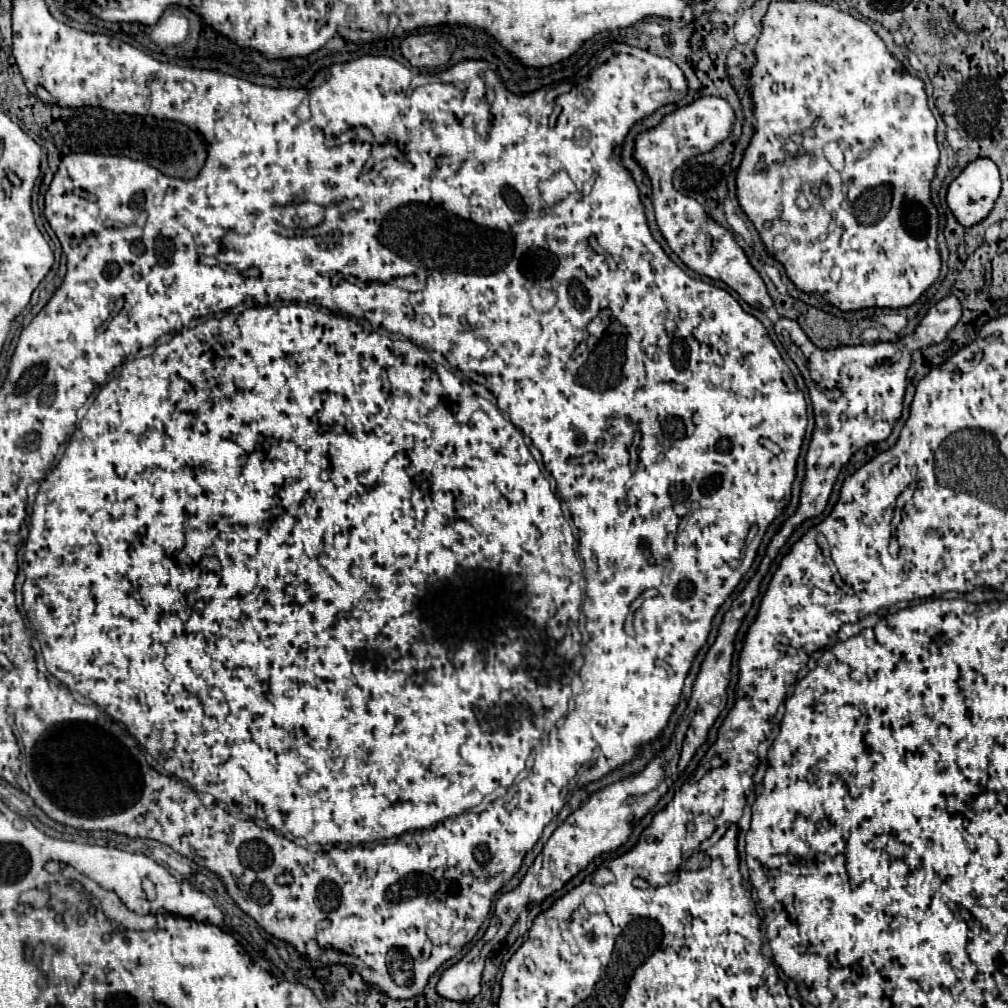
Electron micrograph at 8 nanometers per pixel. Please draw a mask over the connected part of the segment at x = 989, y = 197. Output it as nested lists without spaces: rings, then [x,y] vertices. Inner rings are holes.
[[[976,159],[972,161],[960,175],[958,179],[954,179],[948,187],[948,195],[946,195],[946,201],[948,201],[948,207],[952,209],[954,217],[958,219],[960,225],[964,227],[972,227],[980,221],[984,221],[988,217],[988,213],[994,209],[994,203],[1000,195],[1000,173],[998,173],[998,167],[992,159]]]

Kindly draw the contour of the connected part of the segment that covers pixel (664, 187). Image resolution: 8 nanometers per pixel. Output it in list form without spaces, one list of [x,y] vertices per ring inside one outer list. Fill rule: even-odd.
[[[700,97],[666,115],[656,127],[642,131],[634,141],[632,157],[652,181],[652,205],[654,205],[656,223],[660,227],[660,233],[668,241],[670,249],[682,259],[682,263],[692,271],[696,271],[698,275],[706,275],[714,281],[726,283],[750,307],[766,311],[772,307],[772,299],[766,291],[766,285],[760,279],[760,275],[752,269],[744,251],[736,245],[730,231],[706,219],[706,211],[698,201],[674,191],[672,187],[674,169],[680,167],[686,159],[698,153],[706,153],[712,147],[716,147],[720,141],[724,141],[732,129],[732,123],[734,123],[734,111],[724,99]]]

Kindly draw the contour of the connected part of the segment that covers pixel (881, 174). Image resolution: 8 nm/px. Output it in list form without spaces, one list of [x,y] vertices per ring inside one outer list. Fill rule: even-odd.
[[[772,1],[768,5],[766,15],[762,17],[762,33],[754,45],[756,63],[748,69],[748,83],[754,103],[754,117],[756,127],[754,135],[744,151],[744,157],[740,161],[738,173],[736,173],[736,195],[740,201],[740,207],[748,215],[748,219],[754,223],[766,253],[774,257],[778,263],[784,265],[788,279],[804,293],[820,293],[830,305],[840,311],[858,311],[868,307],[878,309],[905,308],[913,304],[919,297],[938,279],[940,275],[940,251],[938,251],[938,209],[932,203],[930,197],[930,185],[936,175],[936,167],[940,161],[940,149],[936,143],[936,117],[932,115],[928,107],[928,95],[924,81],[920,77],[910,75],[904,65],[888,51],[884,41],[878,37],[878,33],[864,21],[852,17],[850,13],[844,13],[840,9],[834,9],[832,5],[822,5],[818,1]],[[828,141],[836,141],[844,153],[844,169],[838,171],[830,165],[830,161],[824,157],[822,147]],[[798,143],[804,147],[804,155],[790,157],[798,151]],[[798,193],[802,193],[810,207],[802,211],[796,203]],[[814,215],[820,219],[828,219],[828,231],[830,235],[836,231],[836,243],[832,239],[824,239],[824,243],[814,241]]]

